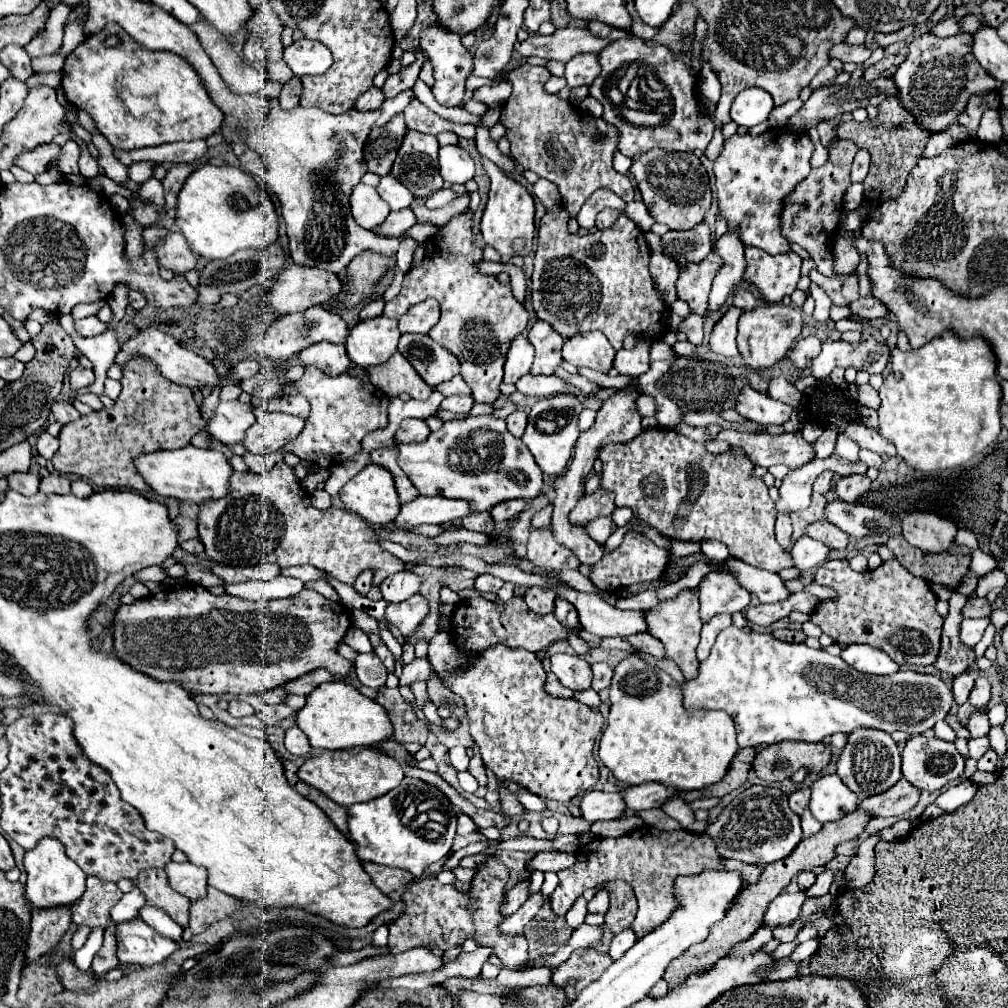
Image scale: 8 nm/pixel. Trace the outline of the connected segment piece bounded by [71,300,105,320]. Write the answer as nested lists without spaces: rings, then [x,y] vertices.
[[[104,300],[92,304],[78,304],[72,309],[71,315],[74,320],[81,319],[86,316],[96,315],[98,310],[100,310],[104,304]]]

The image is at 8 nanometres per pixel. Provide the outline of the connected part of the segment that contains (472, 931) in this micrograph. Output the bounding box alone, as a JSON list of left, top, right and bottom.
[388,856,528,970]

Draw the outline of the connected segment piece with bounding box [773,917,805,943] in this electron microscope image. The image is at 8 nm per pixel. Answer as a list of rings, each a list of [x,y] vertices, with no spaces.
[[[798,917],[790,925],[777,926],[773,929],[773,937],[782,943],[792,942],[798,932],[804,927],[804,921]]]

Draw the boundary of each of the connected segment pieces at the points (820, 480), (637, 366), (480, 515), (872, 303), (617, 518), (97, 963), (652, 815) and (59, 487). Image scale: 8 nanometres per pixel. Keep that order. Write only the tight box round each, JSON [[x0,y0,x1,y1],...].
[[814,472,832,494],[614,340,650,376],[462,512,494,532],[850,296,890,320],[611,507,634,527],[92,922,118,978],[637,809,681,831],[40,476,70,494]]

